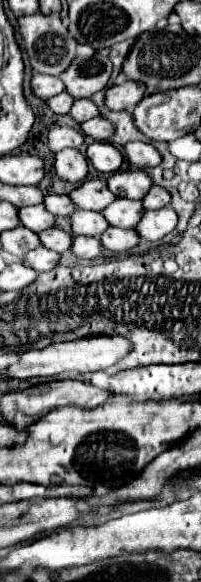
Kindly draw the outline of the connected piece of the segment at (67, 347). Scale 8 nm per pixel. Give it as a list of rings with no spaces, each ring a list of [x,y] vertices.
[[[105,335],[85,337],[75,341],[59,342],[49,345],[45,349],[29,349],[29,365],[37,365],[37,377],[51,377],[63,371],[79,371],[79,373],[89,373],[85,367],[101,367],[107,369],[127,357],[131,353],[133,345],[125,337],[105,337]]]

